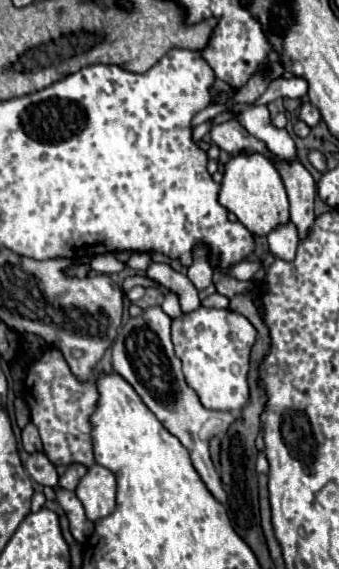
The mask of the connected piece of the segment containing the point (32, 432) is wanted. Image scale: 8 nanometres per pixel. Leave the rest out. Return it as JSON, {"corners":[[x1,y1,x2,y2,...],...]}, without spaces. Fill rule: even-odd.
{"corners":[[28,423,24,429,22,429,22,445,28,453,34,453,34,451,42,451,42,441,40,441,40,435,38,435,38,429,34,423]]}

